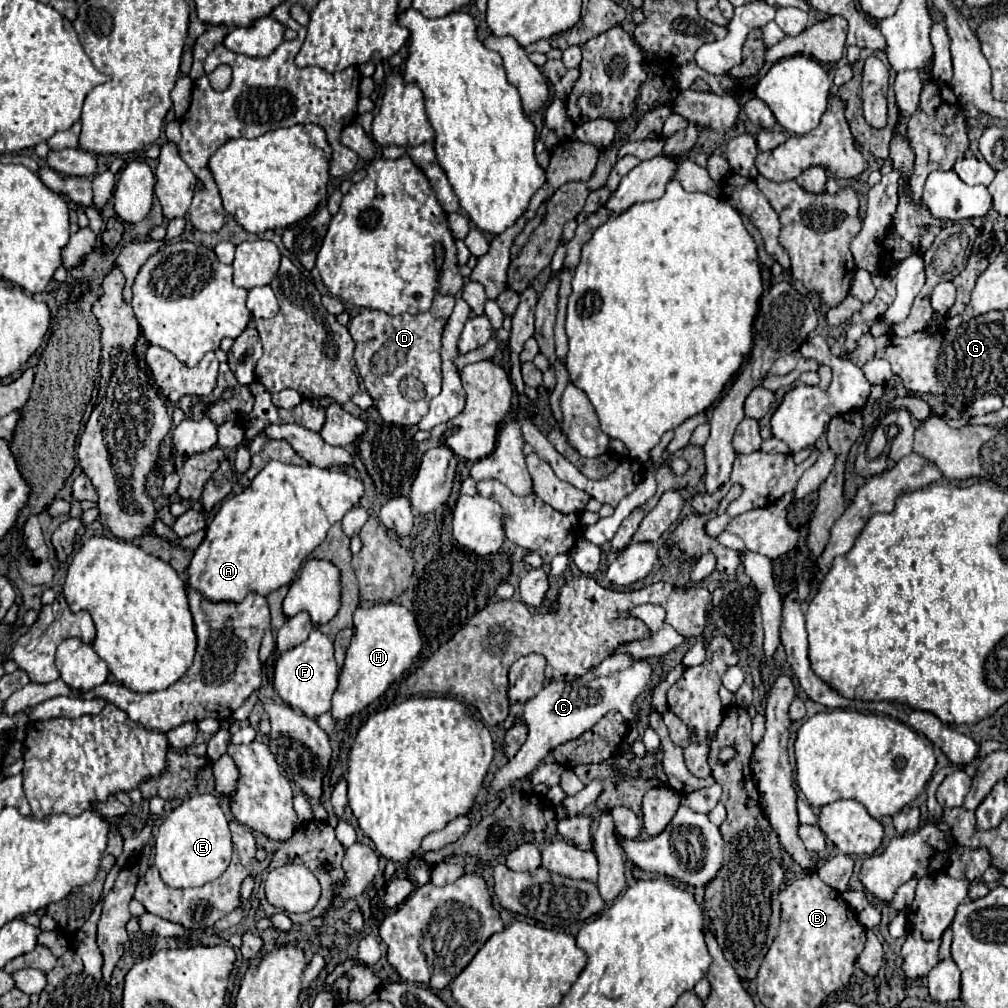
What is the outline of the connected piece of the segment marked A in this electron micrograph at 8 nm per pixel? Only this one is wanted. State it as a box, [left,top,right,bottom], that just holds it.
[188,462,364,602]

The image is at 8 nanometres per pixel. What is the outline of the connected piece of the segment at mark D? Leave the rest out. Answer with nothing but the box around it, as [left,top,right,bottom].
[348,294,454,426]

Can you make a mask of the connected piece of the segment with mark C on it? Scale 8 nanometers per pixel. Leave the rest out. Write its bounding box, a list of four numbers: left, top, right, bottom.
[488,654,650,794]

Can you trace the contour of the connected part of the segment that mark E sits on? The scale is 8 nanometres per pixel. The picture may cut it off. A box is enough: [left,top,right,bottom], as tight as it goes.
[154,794,232,888]

